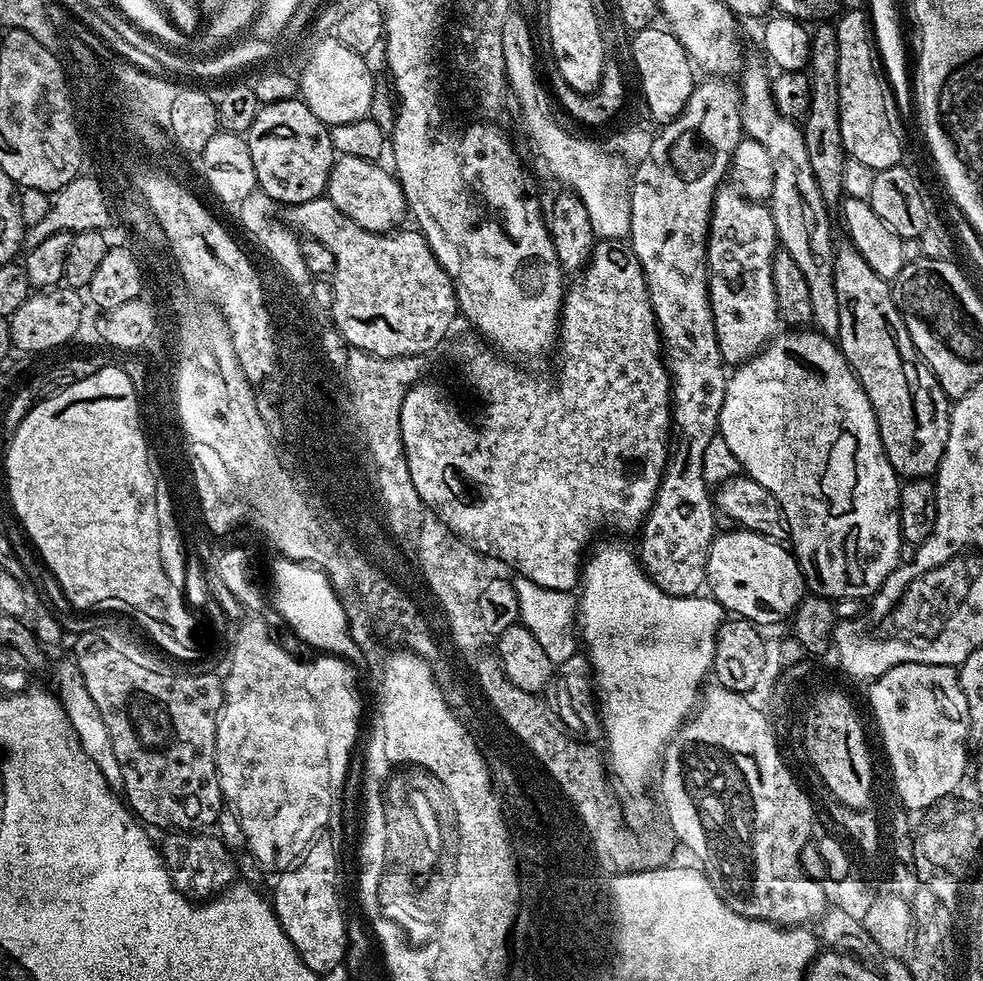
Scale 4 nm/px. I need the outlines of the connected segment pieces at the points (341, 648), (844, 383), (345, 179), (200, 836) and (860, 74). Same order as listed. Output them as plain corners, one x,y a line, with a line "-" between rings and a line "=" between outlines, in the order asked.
276,556
271,562
272,604
295,634
315,651
336,655
355,667
363,667
363,652
357,644
348,616
331,577
317,565
=
784,330
772,337
756,356
749,358
744,364
737,364
731,369
726,386
726,396
720,410
720,426
718,435
730,446
730,454
738,458
743,475
754,478
758,486
766,486
774,498
778,498
778,506
782,506
782,514
786,514
788,535
794,555
804,573
807,587
813,593
836,600
854,599
862,596
871,598
883,586
890,573
896,571
901,563
900,548
900,485
896,472
890,466
887,454
884,453
882,438
878,434
878,426
874,418
874,410
870,406
870,398
862,390
858,378
852,373
848,360
841,354
839,347
829,337
815,330
=
340,156
333,163
326,189
327,199
331,200
334,206
338,206
338,210
342,210
346,218
358,222
358,226
371,232
390,232
399,229
408,212
400,181
382,165
383,163
366,158
=
172,830
158,844
174,886
193,902
204,902
223,892
238,876
233,853
220,841
219,836
208,834
204,830
=
863,7
841,11
835,21
838,42
838,98
845,153
874,169
901,163
904,156
904,124
894,102
892,87
878,63
869,13

